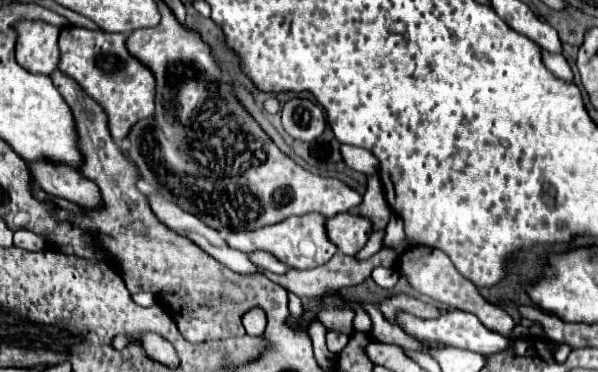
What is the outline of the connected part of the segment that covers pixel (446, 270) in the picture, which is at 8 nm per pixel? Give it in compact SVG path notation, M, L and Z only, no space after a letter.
M412 246L406 254L402 254L400 258L400 270L402 274L408 278L408 282L422 294L434 298L436 302L440 304L446 304L446 306L454 306L458 310L464 310L464 312L470 312L474 314L478 320L482 320L482 324L486 324L486 328L502 334L502 336L508 336L514 328L514 320L498 306L486 302L478 288L466 280L456 268L454 264L450 262L450 258L446 254L442 254L440 250L436 248L428 248L428 246Z

